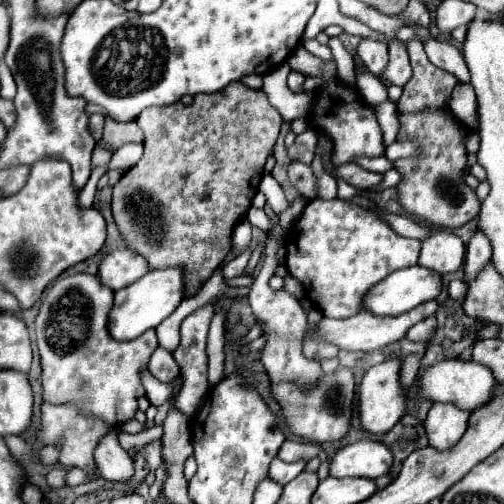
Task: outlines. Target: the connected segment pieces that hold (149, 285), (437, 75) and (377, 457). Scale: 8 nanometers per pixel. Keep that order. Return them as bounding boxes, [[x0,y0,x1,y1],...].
[[108,268,184,340],[398,38,458,112],[328,440,392,478]]

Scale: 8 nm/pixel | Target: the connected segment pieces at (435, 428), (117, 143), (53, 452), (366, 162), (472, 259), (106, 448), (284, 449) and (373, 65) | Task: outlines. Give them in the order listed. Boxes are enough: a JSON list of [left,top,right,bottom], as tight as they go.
[[424,402,470,450],[104,120,144,148],[38,446,58,466],[352,156,392,174],[464,232,492,286],[94,434,134,482],[278,440,320,462],[356,38,388,76]]

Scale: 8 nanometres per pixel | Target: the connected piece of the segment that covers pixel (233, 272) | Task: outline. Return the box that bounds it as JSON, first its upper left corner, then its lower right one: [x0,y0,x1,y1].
[223,250,250,279]

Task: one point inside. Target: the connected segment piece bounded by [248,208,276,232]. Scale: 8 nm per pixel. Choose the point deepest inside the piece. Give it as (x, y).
(258, 217)

